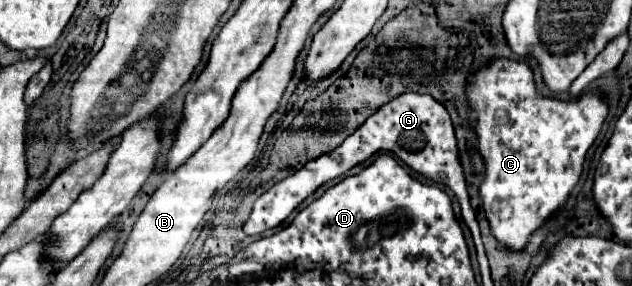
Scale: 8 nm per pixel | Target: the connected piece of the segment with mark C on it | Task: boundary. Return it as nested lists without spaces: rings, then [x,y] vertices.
[[[496,59],[488,67],[476,71],[468,87],[468,101],[472,105],[470,119],[478,133],[478,151],[486,161],[480,199],[484,203],[492,235],[508,249],[524,249],[530,233],[534,233],[544,223],[544,219],[548,219],[566,203],[572,187],[578,183],[586,151],[600,133],[608,107],[598,91],[584,93],[578,101],[556,101],[542,97],[534,87],[530,67],[524,61],[512,59]]]

